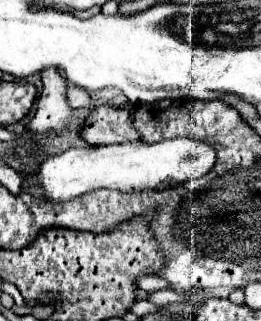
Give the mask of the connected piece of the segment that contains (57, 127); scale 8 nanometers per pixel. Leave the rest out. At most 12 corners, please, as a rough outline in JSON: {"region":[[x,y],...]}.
{"region":[[42,70],[44,90],[28,128],[60,132],[72,116],[66,80]]}

